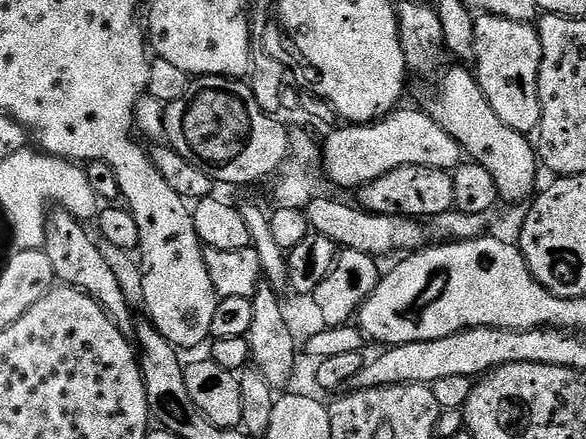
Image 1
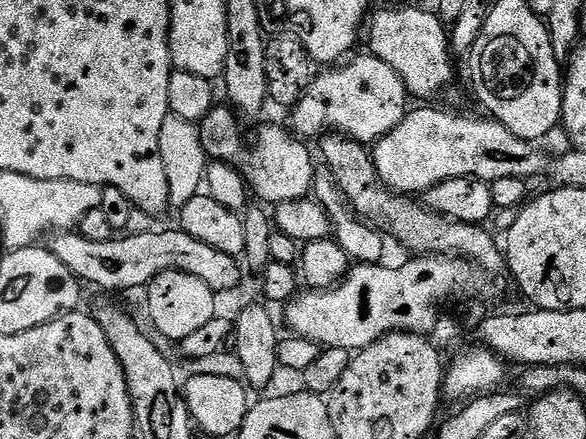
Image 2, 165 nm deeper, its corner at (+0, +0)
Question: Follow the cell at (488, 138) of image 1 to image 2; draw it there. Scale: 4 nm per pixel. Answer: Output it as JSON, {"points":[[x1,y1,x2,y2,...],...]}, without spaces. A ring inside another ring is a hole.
{"points":[[380,8,375,12,376,9,371,13,366,24,367,51,382,62,386,62,386,66,390,66,390,70,394,70,398,78,402,78,409,97,416,99,417,96,420,99,417,101,428,102,431,101,428,100,431,96,446,91,452,84,454,53,450,43,450,32,445,21,441,20,435,11,427,12,424,8]]}

